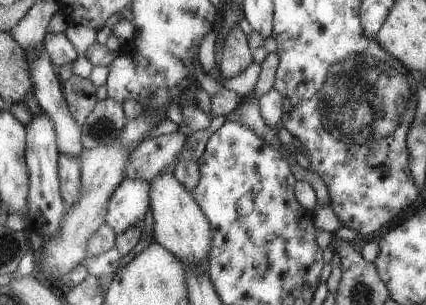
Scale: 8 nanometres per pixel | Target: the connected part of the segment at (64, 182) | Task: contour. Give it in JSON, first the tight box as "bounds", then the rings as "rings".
{"bounds":[57,153,81,206],"rings":[[[60,153],[57,156],[57,177],[61,198],[67,206],[76,202],[81,184],[81,162],[78,158]]]}

